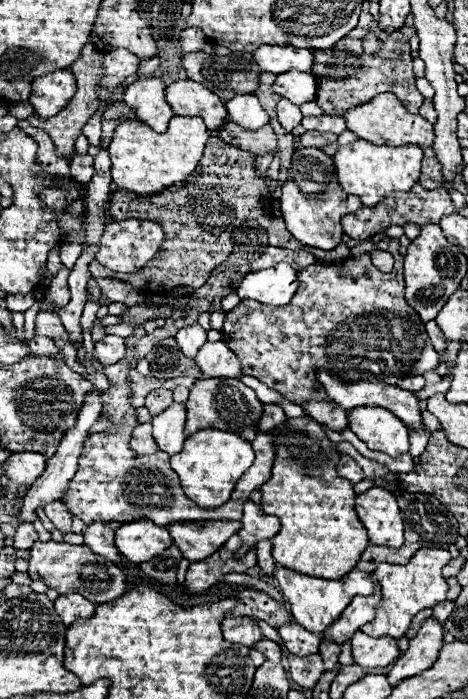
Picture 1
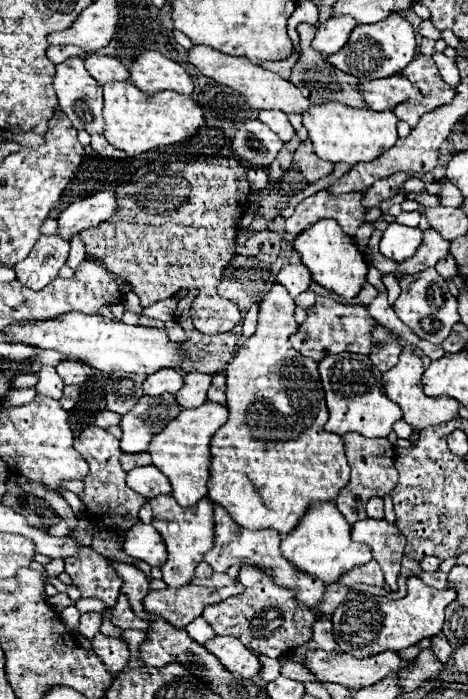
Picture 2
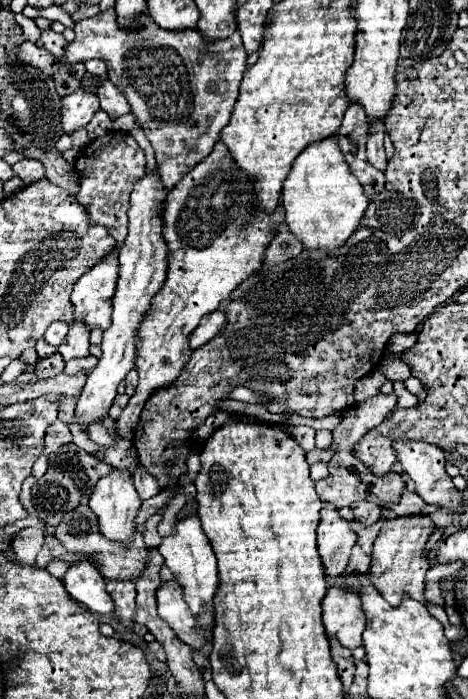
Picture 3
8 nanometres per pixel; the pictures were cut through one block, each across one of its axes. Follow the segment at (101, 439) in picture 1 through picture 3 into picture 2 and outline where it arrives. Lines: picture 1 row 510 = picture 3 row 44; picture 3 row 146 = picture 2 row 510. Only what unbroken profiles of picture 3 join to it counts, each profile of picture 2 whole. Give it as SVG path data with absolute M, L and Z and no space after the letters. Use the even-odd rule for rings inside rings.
M156 496L150 500L154 522L152 526L162 534L166 546L168 546L168 560L160 568L162 580L170 588L182 588L182 584L188 584L194 578L194 568L202 562L204 554L214 544L214 510L208 498L202 498L198 504L190 508L182 508L176 504L172 496Z

